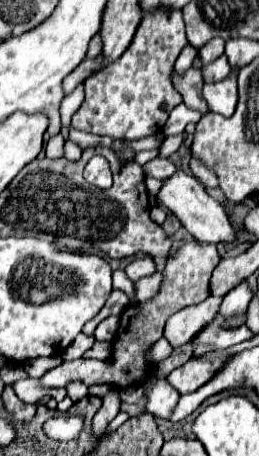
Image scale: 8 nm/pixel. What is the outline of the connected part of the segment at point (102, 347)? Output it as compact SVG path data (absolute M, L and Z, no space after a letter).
M96 341L92 349L89 349L83 357L94 358L97 360L104 361L107 359L112 352L112 344L106 341Z

